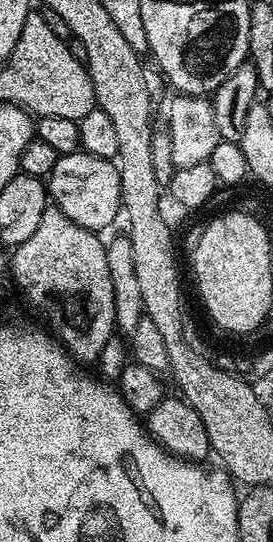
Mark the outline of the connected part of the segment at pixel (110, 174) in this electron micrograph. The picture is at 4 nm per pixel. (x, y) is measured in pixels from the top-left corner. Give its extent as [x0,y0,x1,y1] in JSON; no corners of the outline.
[47,150,122,233]

